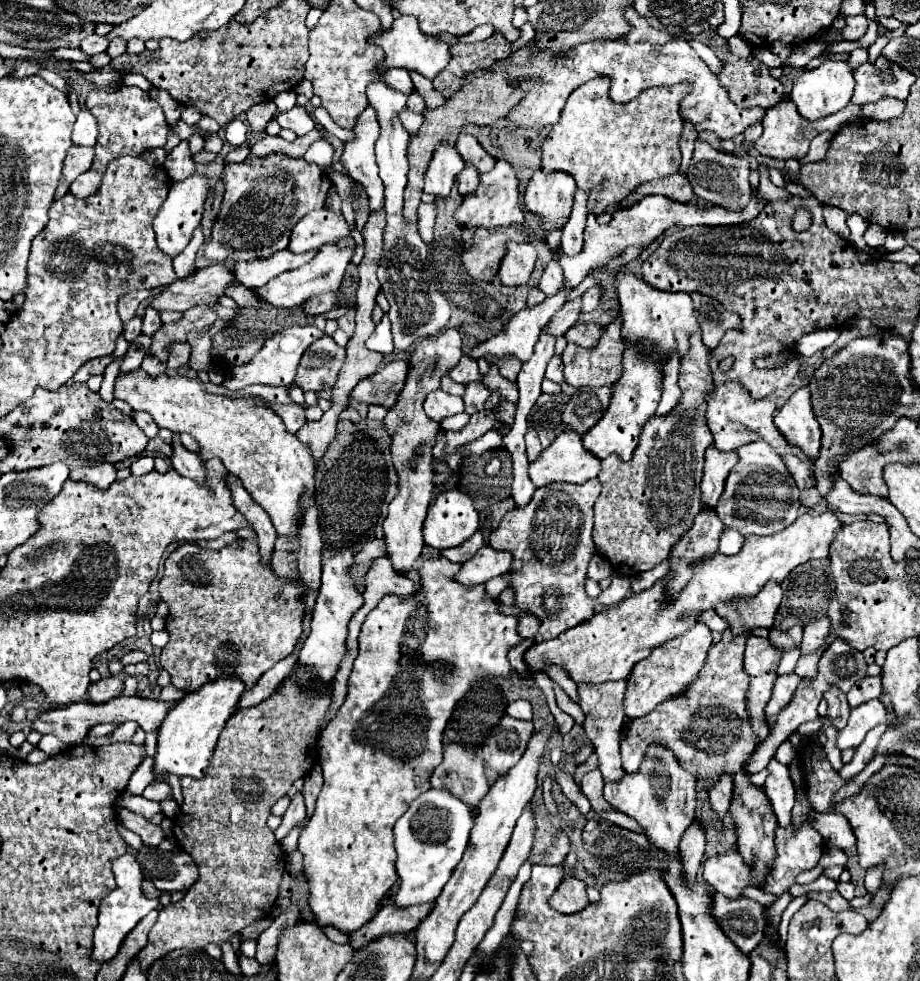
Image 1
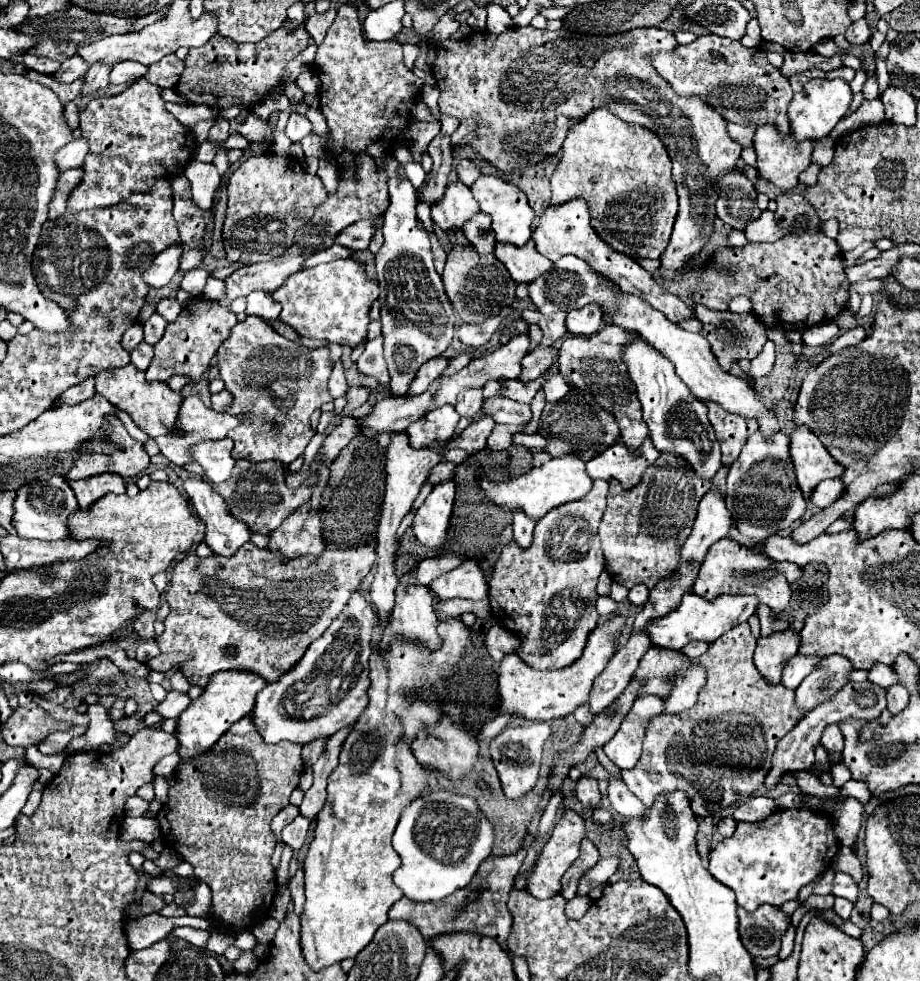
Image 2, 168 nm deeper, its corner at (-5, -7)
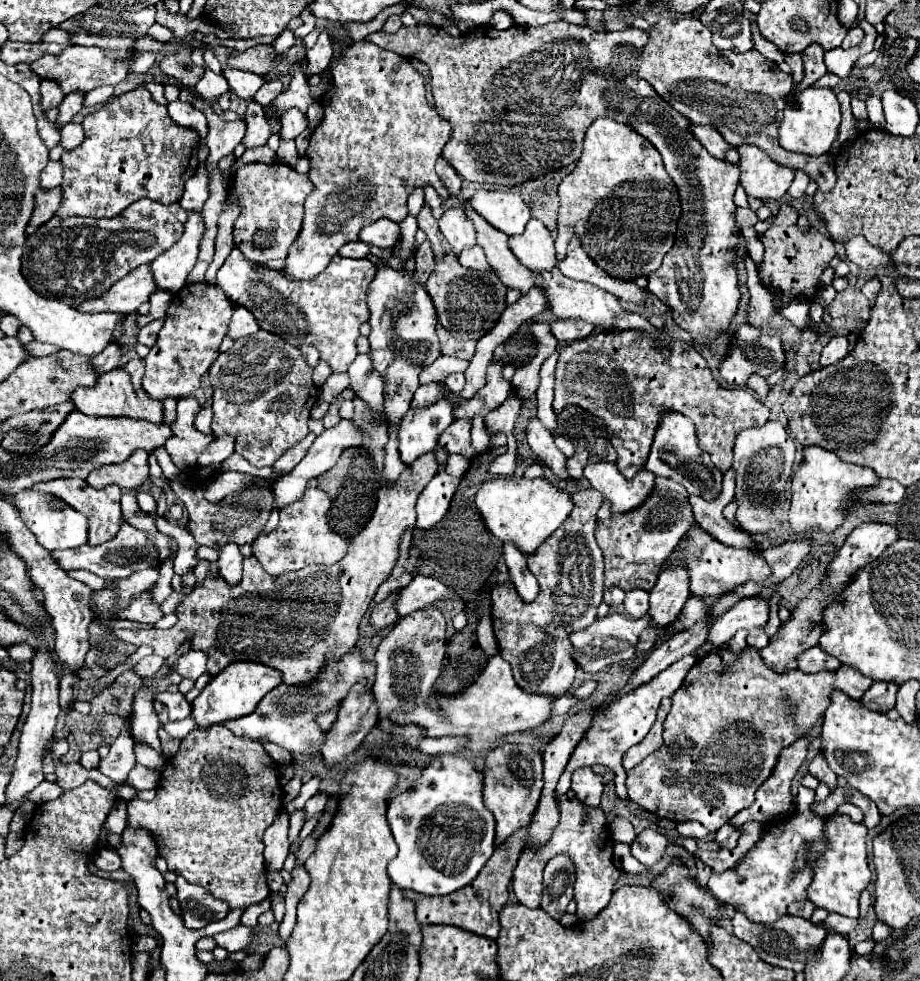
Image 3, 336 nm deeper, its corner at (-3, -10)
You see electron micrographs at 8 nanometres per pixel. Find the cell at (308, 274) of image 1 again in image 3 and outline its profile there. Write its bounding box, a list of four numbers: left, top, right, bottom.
[229,306,259,338]

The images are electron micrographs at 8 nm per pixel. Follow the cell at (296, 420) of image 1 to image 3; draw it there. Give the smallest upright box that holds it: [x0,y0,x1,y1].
[165,396,213,472]

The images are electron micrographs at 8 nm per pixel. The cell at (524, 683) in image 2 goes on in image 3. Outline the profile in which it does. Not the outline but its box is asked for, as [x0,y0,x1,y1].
[391,654,559,750]

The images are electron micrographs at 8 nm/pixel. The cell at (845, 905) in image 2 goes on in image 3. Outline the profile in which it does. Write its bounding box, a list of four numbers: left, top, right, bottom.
[825,912,857,934]

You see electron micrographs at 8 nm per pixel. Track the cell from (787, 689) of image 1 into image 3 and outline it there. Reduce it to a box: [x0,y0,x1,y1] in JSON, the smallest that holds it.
[797,648,841,674]

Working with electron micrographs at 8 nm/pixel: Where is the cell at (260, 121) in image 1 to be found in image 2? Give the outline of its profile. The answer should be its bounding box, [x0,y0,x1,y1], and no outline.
[237,113,269,143]

